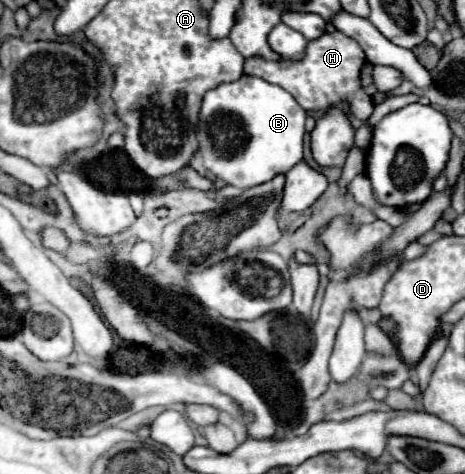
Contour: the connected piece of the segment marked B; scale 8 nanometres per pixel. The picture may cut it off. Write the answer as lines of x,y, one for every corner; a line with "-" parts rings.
241,76
205,94
199,114
199,154
205,166
231,186
263,184
301,162
305,118
305,110
281,86
257,76

